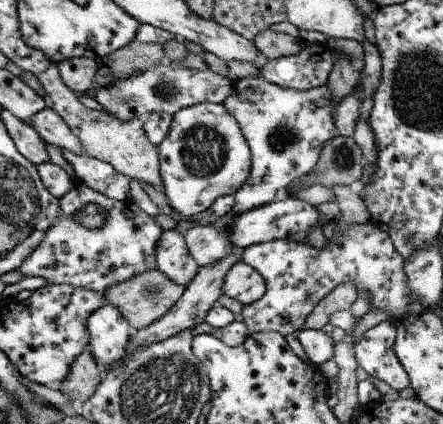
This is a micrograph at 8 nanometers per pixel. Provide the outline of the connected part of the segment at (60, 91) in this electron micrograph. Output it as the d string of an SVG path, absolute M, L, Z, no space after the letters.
M54 62L37 77L44 88L45 106L52 108L64 120L74 136L80 140L84 152L91 157L111 164L114 170L131 180L162 189L159 150L148 140L146 132L144 132L143 118L132 118L132 120L122 122L106 111L86 108L78 100L79 95L64 84L60 71Z

